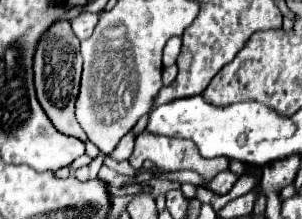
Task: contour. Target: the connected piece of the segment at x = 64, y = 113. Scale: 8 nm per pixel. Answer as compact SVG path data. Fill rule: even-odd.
M57 21L39 41L35 53L35 89L37 99L51 119L51 123L65 135L73 135L87 145L87 155L97 157L99 149L85 137L85 131L75 119L75 99L79 95L79 81L81 81L81 53L79 53L79 39L75 37L69 21Z

